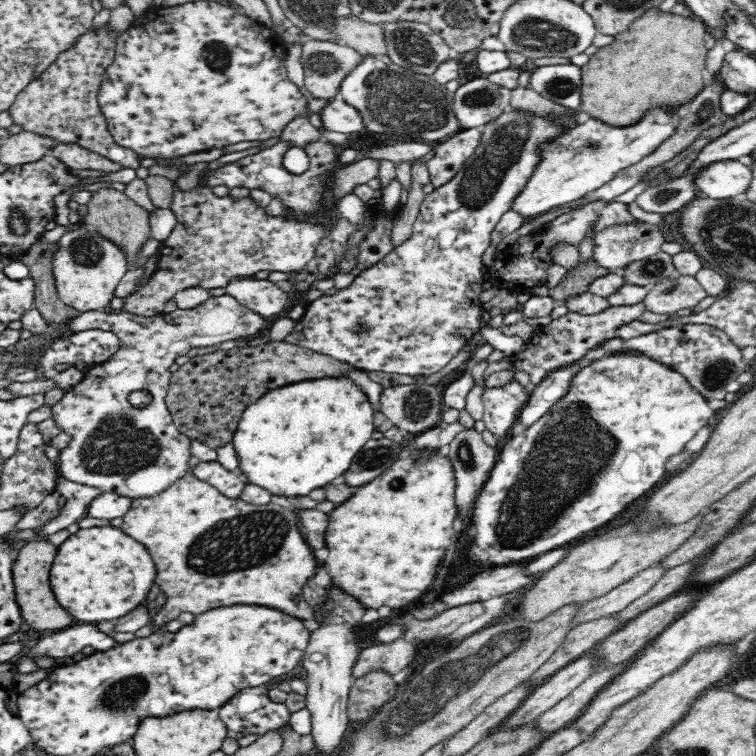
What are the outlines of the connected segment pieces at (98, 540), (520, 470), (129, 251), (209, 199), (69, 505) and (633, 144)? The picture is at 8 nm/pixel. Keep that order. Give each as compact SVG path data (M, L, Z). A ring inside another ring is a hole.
M81 528L60 548L52 566L50 582L58 602L82 622L108 622L138 608L156 580L156 563L144 543L120 528Z
M609 353L600 358L600 360L594 360L589 366L582 368L576 374L576 377L572 378L569 392L566 395L562 396L547 413L544 413L540 420L532 423L524 433L517 436L509 436L507 443L504 444L504 448L502 448L498 461L492 468L488 480L486 480L480 496L476 498L476 506L474 506L474 512L472 512L472 528L476 530L476 534L474 534L474 544L472 546L480 546L482 550L486 550L490 554L490 562L492 564L512 564L512 562L536 558L538 554L554 550L556 546L570 544L572 540L578 540L586 532L592 532L598 526L608 524L622 510L628 508L626 504L632 504L640 496L648 494L660 480L664 480L664 462L668 462L672 456L684 452L686 442L692 440L696 436L696 432L702 426L706 426L710 416L714 414L710 410L708 402L704 400L704 396L700 396L696 390L692 390L692 386L686 382L686 379L682 378L682 374L674 374L674 372L674 369L668 368L665 364L660 364L655 360L650 360L646 355L630 353ZM584 404L588 408L588 420L592 420L592 426L596 430L586 430Z
M99 185L93 188L92 198L87 207L85 224L119 246L124 251L128 265L134 264L140 256L142 246L150 238L149 212L129 199L121 187L114 185Z
M196 186L189 191L174 188L170 209L176 215L176 226L167 239L161 241L155 253L157 268L144 286L134 289L124 298L124 311L142 317L152 317L163 312L167 300L181 290L190 287L225 288L232 278L253 276L260 270L295 273L301 271L315 256L316 247L326 236L327 227L322 223L296 220L282 216L265 216L264 208L246 194L244 198L229 195L218 197L208 186Z
M62 476L58 477L55 490L66 497L66 502L59 506L57 517L35 529L36 536L43 536L45 539L86 517L88 504L102 493L100 488L78 484Z
M650 110L642 122L628 128L616 128L590 117L585 124L566 129L555 139L539 146L540 162L524 188L512 201L511 210L525 220L531 220L551 209L582 198L614 178L615 172L636 164L641 158L654 152L664 140L675 133L678 120L678 114L670 114L666 110Z

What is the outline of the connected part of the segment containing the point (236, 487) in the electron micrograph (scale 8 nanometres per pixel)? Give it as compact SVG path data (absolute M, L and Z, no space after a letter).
M217 461L200 462L193 468L193 475L201 481L215 486L224 496L238 498L246 484L234 471L226 470Z

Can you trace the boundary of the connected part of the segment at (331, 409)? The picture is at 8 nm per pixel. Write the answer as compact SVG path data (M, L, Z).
M348 377L308 380L276 388L248 405L240 417L232 442L240 461L239 469L250 484L270 494L308 496L350 468L352 458L373 438L375 412L366 394Z

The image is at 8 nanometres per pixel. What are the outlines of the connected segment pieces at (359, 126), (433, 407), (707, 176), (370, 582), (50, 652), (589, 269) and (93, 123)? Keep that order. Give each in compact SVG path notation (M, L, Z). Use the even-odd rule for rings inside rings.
M339 97L330 102L320 110L320 119L323 126L321 130L332 130L342 134L359 134L365 131L363 117L358 109L351 104L344 102Z
M428 384L390 386L383 390L378 408L398 429L414 436L442 424L443 392Z
M744 159L712 162L696 176L696 189L701 196L724 200L746 193L752 182L752 171Z
M412 437L404 440L404 454L378 478L370 484L364 484L356 490L352 498L348 498L342 506L330 512L330 522L326 530L326 546L328 558L324 560L324 568L336 588L354 596L368 608L378 608L382 604L390 608L404 608L422 596L428 586L434 582L440 560L446 554L448 544L456 542L454 520L456 520L456 504L454 504L454 488L456 479L451 458L434 449L422 450L413 443Z
M80 624L68 630L61 630L50 635L42 637L38 643L33 646L27 657L30 660L48 656L48 658L66 658L73 657L76 652L81 651L84 646L90 646L95 651L105 651L114 647L113 636L108 636L100 632L92 624Z
M593 258L588 262L582 261L576 268L567 270L566 276L558 282L558 286L549 288L549 295L557 304L562 304L568 298L588 292L593 280L607 275L609 272L610 270L602 268Z
M109 23L99 29L91 29L82 34L76 44L64 52L58 54L58 58L52 62L37 80L28 83L22 92L18 93L16 100L12 102L8 111L14 120L14 125L22 125L24 131L34 132L36 134L44 135L46 137L52 137L56 139L58 143L72 143L83 146L85 149L92 150L109 158L112 162L117 162L124 168L130 168L133 170L140 166L140 156L136 151L124 146L118 145L112 136L112 133L108 131L107 119L104 117L102 109L98 104L98 90L100 90L100 82L102 82L102 76L108 69L108 66L112 64L115 57L116 50L116 37L120 32L113 32L109 28Z

